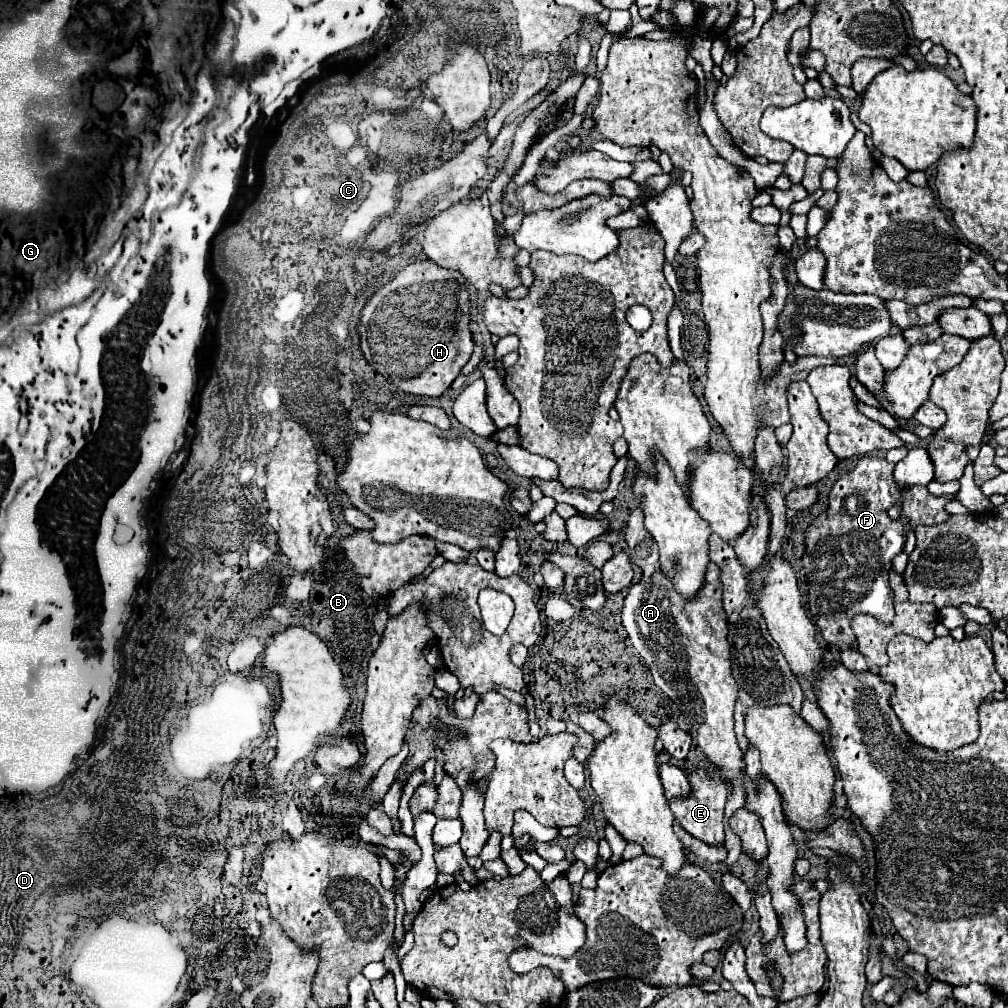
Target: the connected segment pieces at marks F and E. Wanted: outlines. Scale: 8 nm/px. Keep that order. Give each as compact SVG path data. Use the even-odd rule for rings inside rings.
M876 456L860 458L856 468L850 470L848 474L844 474L830 490L828 510L822 512L816 518L816 522L806 530L806 552L802 556L802 566L808 576L808 610L810 610L810 616L816 624L820 636L836 648L846 648L848 644L856 642L852 628L850 628L850 620L856 614L870 614L886 624L890 624L894 618L892 590L886 582L886 574L890 572L892 558L904 548L906 538L904 538L902 518L898 522L890 522L888 508L894 506L894 502L902 502L902 516L908 518L912 526L916 526L916 524L930 526L930 524L944 522L948 518L948 512L944 510L944 506L954 496L938 498L938 496L932 496L924 486L916 486L912 490L900 490L900 486L896 486L896 482L894 482L892 470L894 470L894 464L886 462L884 458L876 458ZM842 538L852 544L852 550L854 550L852 560L858 566L858 572L852 576L852 580L842 580Z
M698 770L688 774L690 780L690 794L686 798L672 798L670 800L670 810L676 818L676 822L694 838L710 844L710 846L720 846L724 842L724 826L722 826L722 816L724 816L724 804L730 794L730 786L724 784L724 780L714 780L712 776L700 776Z

